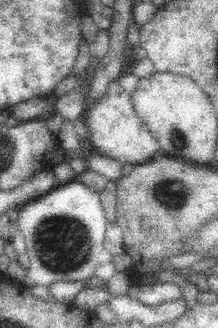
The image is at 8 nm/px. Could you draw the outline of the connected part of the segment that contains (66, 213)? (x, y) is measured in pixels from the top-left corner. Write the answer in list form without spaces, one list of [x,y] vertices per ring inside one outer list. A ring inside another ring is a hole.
[[[77,178],[61,183],[57,188],[32,199],[18,208],[17,230],[26,242],[26,253],[30,258],[30,266],[26,269],[27,276],[22,283],[25,287],[47,285],[49,282],[76,281],[85,282],[95,279],[95,268],[99,264],[111,260],[112,256],[105,250],[106,220],[99,204],[97,193],[85,186]]]

